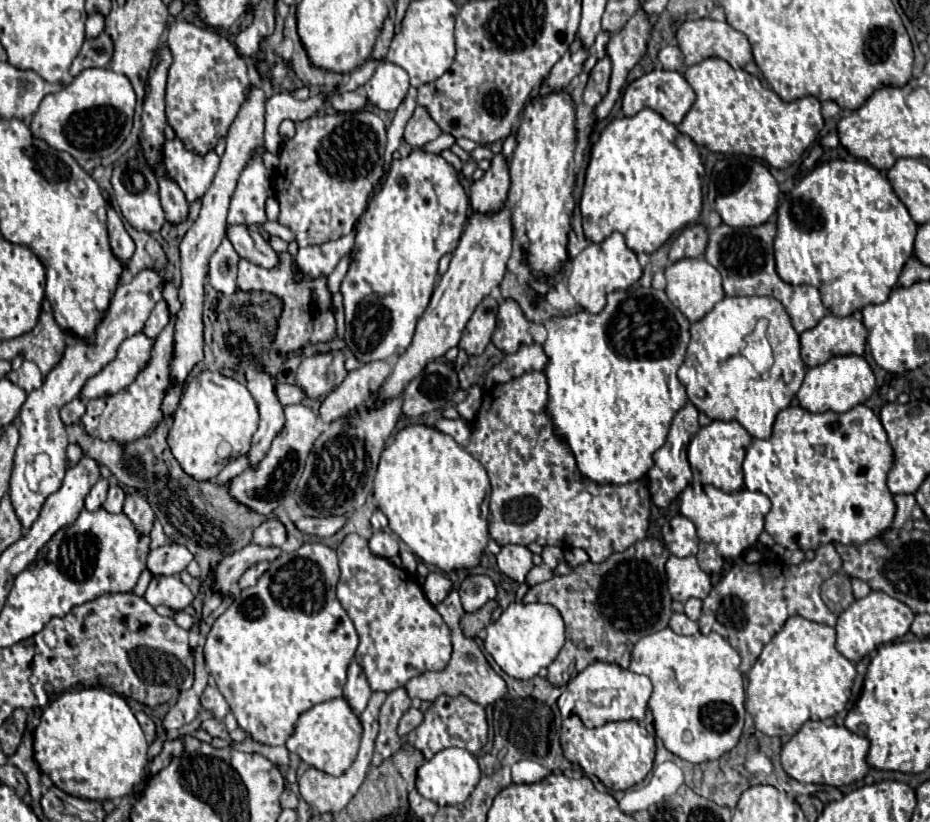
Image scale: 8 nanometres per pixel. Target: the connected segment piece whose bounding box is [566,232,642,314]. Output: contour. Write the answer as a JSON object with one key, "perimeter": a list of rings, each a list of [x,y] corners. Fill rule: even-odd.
{"perimeter":[[[614,232],[600,244],[590,244],[584,248],[576,258],[570,260],[570,274],[568,274],[568,292],[574,296],[576,304],[582,306],[586,312],[598,314],[606,304],[606,294],[614,290],[626,290],[642,276],[642,266],[636,260],[636,254],[626,246],[624,236]]]}

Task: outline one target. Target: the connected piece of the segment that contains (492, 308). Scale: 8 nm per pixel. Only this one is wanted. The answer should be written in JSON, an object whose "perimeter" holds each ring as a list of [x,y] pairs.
{"perimeter":[[[486,296],[476,306],[472,318],[468,320],[464,334],[458,342],[458,348],[462,348],[468,356],[482,354],[496,328],[496,314],[498,314],[498,302],[492,296]]]}

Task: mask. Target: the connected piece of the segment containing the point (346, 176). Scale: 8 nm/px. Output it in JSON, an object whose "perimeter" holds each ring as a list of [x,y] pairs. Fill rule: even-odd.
{"perimeter":[[[368,110],[312,116],[296,124],[296,136],[284,142],[278,156],[280,164],[276,170],[276,198],[282,206],[282,216],[278,222],[294,232],[298,246],[324,244],[352,232],[358,216],[366,210],[368,196],[384,174],[384,146],[386,126],[380,116]]]}

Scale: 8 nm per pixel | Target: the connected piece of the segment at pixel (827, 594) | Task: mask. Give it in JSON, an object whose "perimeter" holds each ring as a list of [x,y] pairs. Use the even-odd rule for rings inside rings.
{"perimeter":[[[840,572],[834,574],[830,580],[826,580],[822,584],[822,600],[830,612],[840,616],[854,602],[850,580],[846,576],[842,576]]]}

